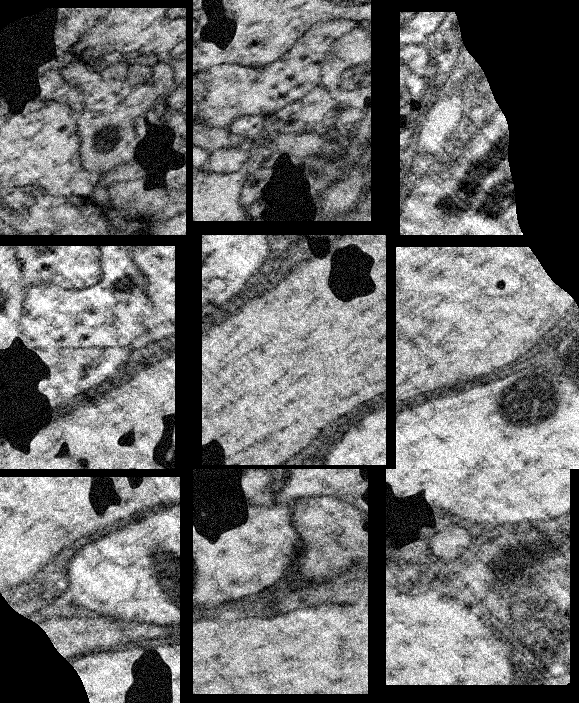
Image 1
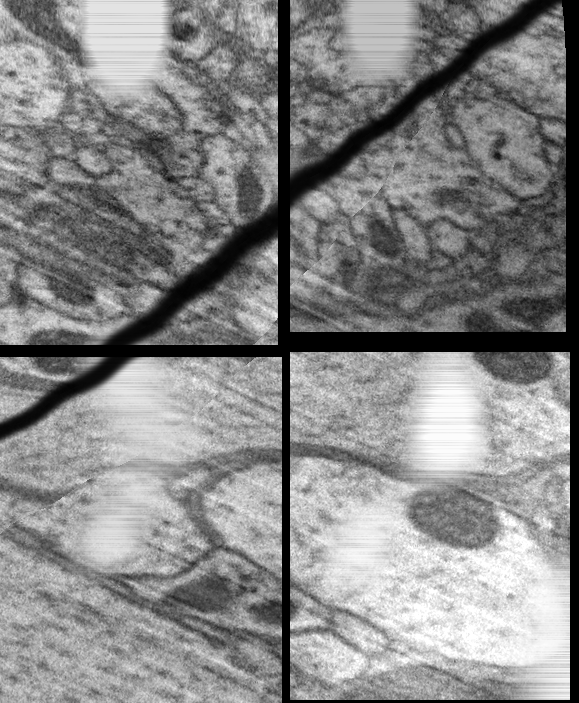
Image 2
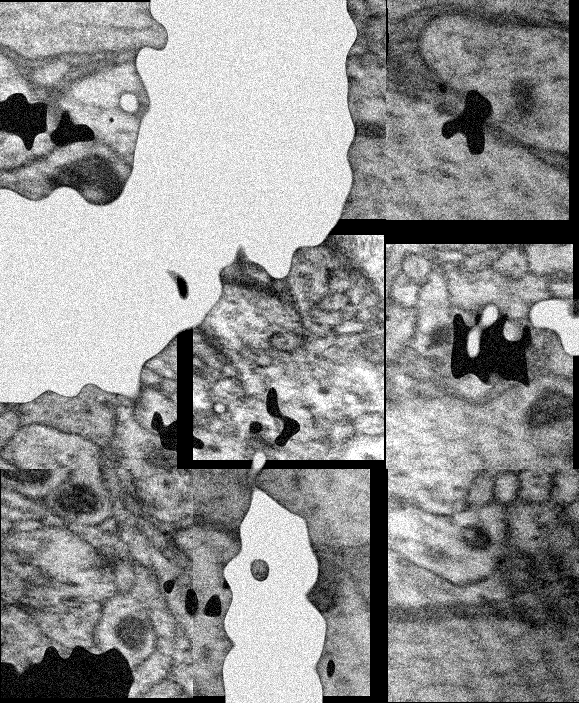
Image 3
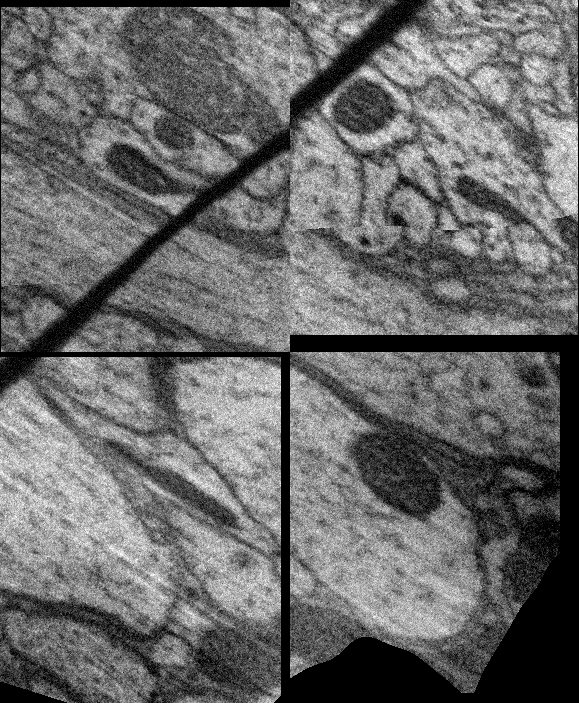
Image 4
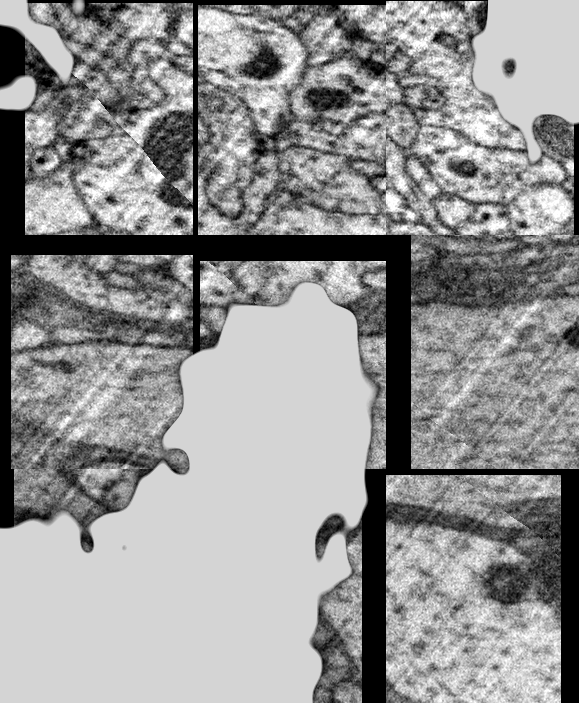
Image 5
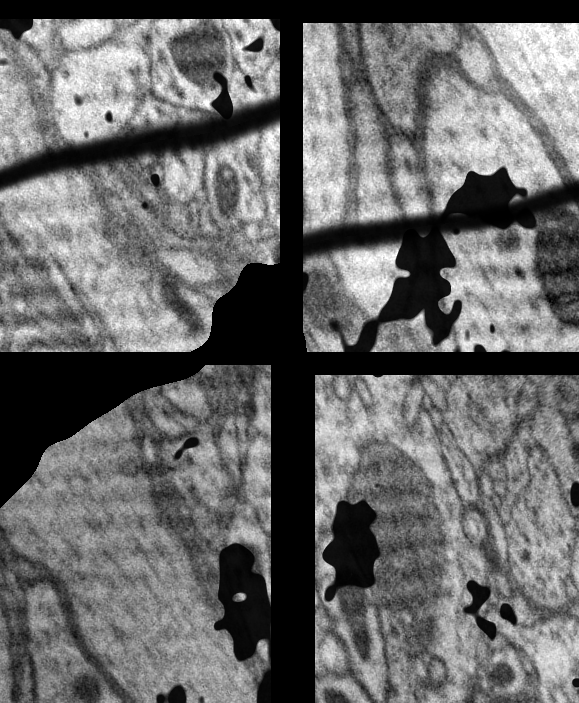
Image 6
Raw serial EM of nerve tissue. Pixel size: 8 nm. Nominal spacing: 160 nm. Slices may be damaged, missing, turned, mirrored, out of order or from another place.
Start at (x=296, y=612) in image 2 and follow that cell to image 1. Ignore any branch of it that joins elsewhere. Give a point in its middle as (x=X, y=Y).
(x=334, y=532)

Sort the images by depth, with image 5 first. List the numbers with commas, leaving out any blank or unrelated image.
5, 1, 3, 2, 4, 6

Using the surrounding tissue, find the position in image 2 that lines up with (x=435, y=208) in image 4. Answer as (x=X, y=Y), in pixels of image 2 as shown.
(x=395, y=227)

